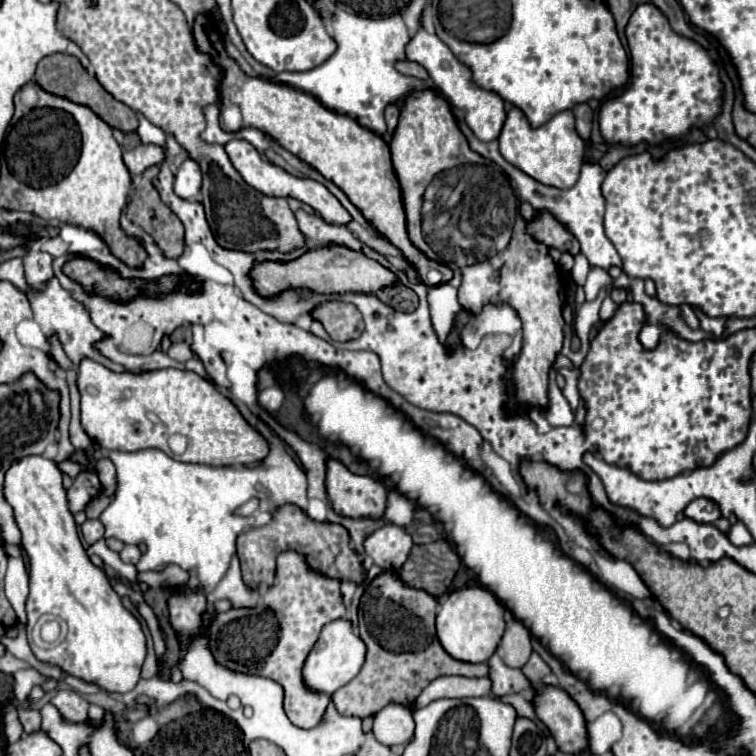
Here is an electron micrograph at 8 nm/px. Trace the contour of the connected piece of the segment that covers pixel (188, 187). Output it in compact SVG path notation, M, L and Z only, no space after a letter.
M188 158L176 174L176 182L174 182L174 192L184 198L184 200L196 200L200 194L200 184L202 184L202 174L198 164Z

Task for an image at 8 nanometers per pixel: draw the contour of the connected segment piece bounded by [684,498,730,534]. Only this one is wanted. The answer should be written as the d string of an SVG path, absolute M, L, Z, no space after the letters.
M696 498L692 500L686 508L684 508L684 514L696 522L706 522L706 524L714 524L722 534L728 534L730 532L730 522L726 518L720 516L718 512L718 506L708 500L708 498Z

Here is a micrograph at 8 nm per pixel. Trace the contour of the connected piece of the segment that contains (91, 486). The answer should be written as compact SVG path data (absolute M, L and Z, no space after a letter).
M80 472L76 482L68 488L68 504L70 512L76 514L86 508L86 504L100 492L100 482L96 472Z

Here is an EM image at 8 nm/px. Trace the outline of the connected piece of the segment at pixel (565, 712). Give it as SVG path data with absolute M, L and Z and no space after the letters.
M548 686L534 698L536 716L554 736L558 750L568 754L588 752L588 726L578 704L562 690Z

